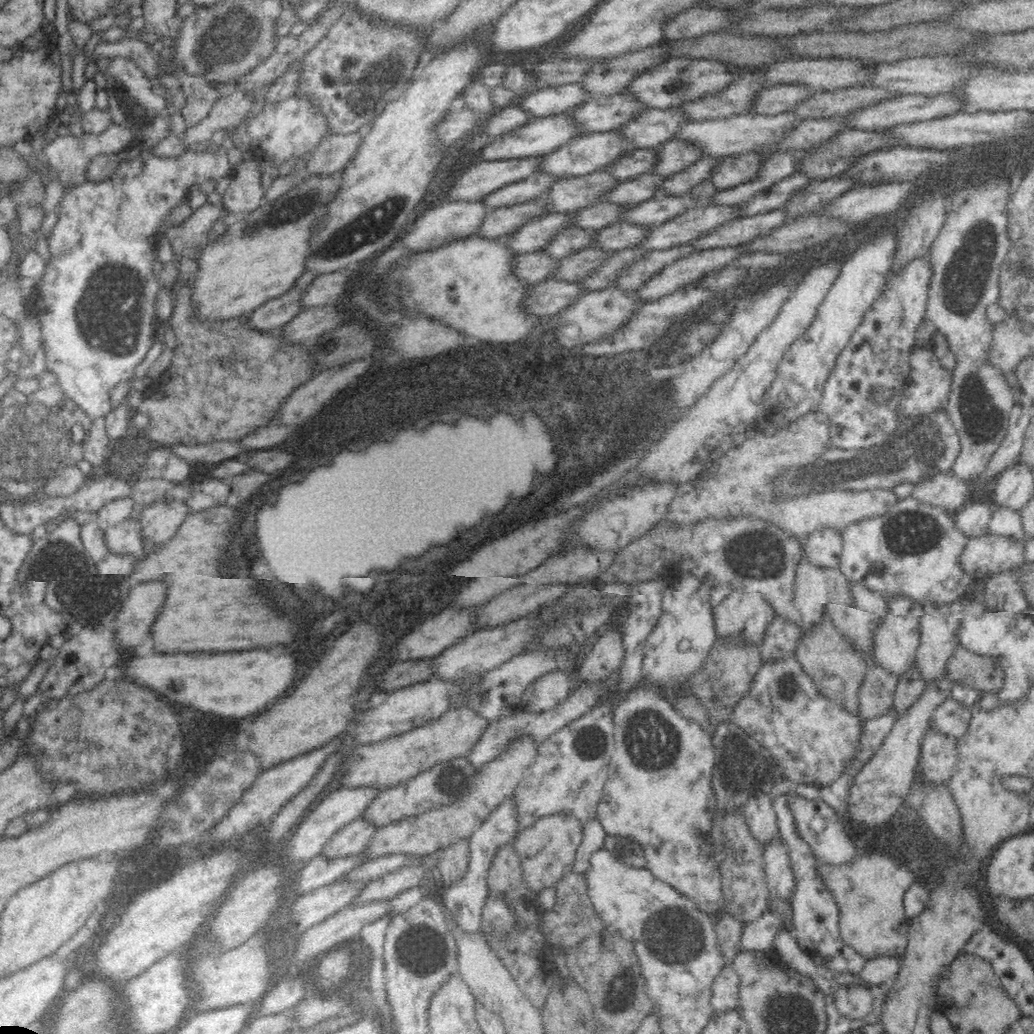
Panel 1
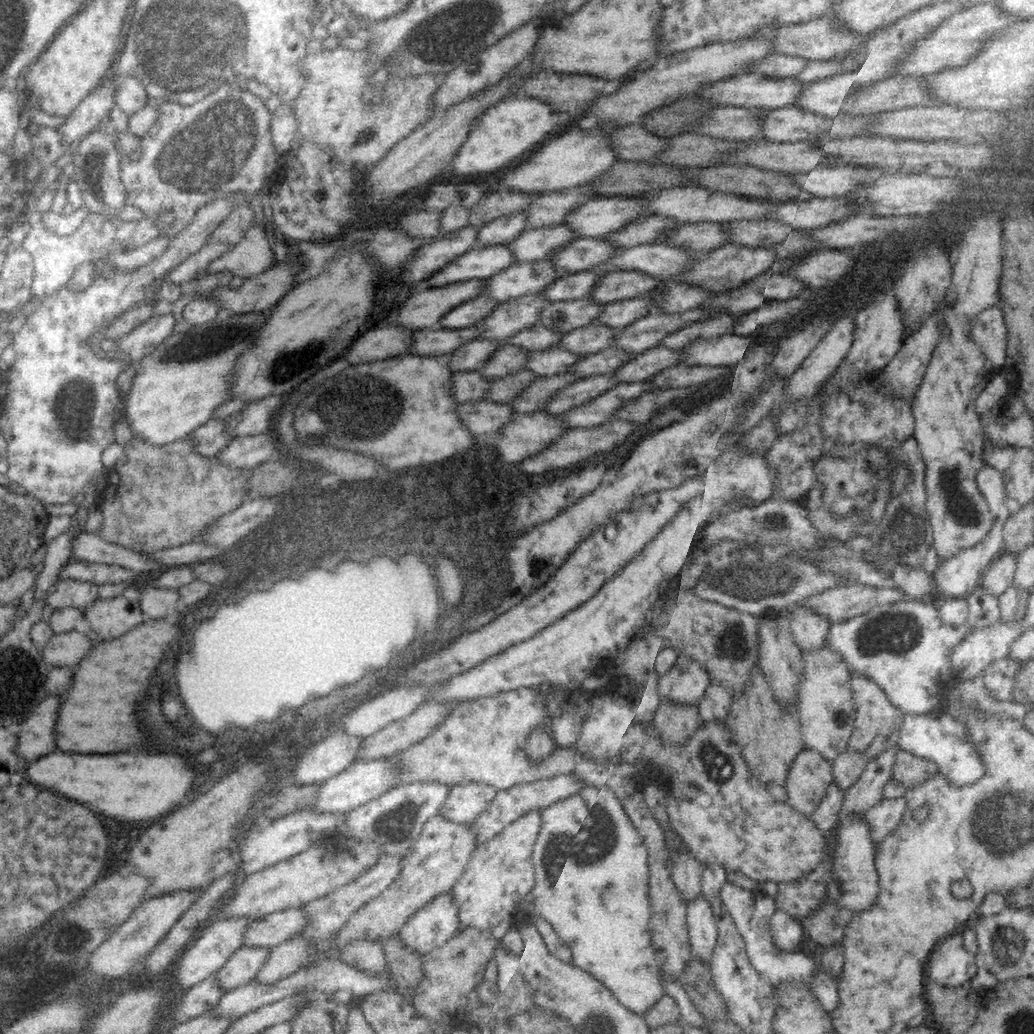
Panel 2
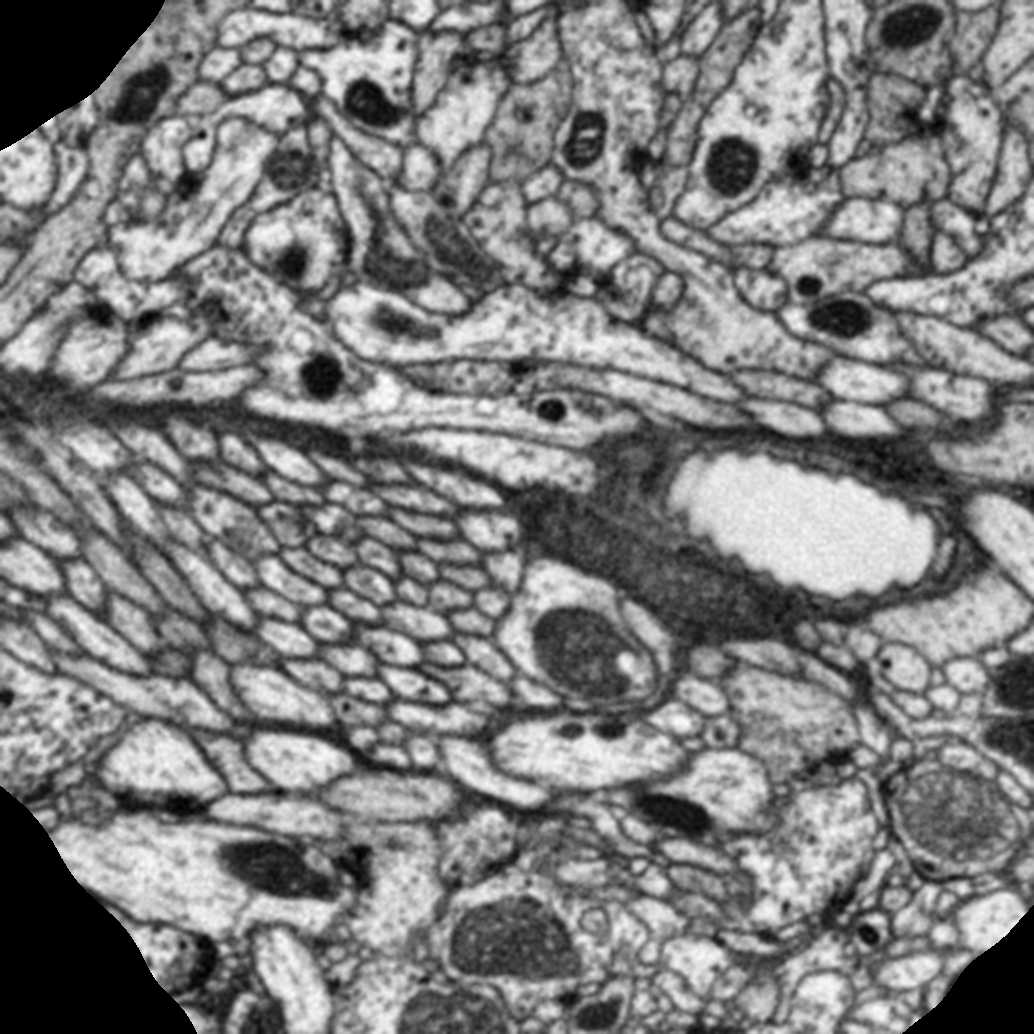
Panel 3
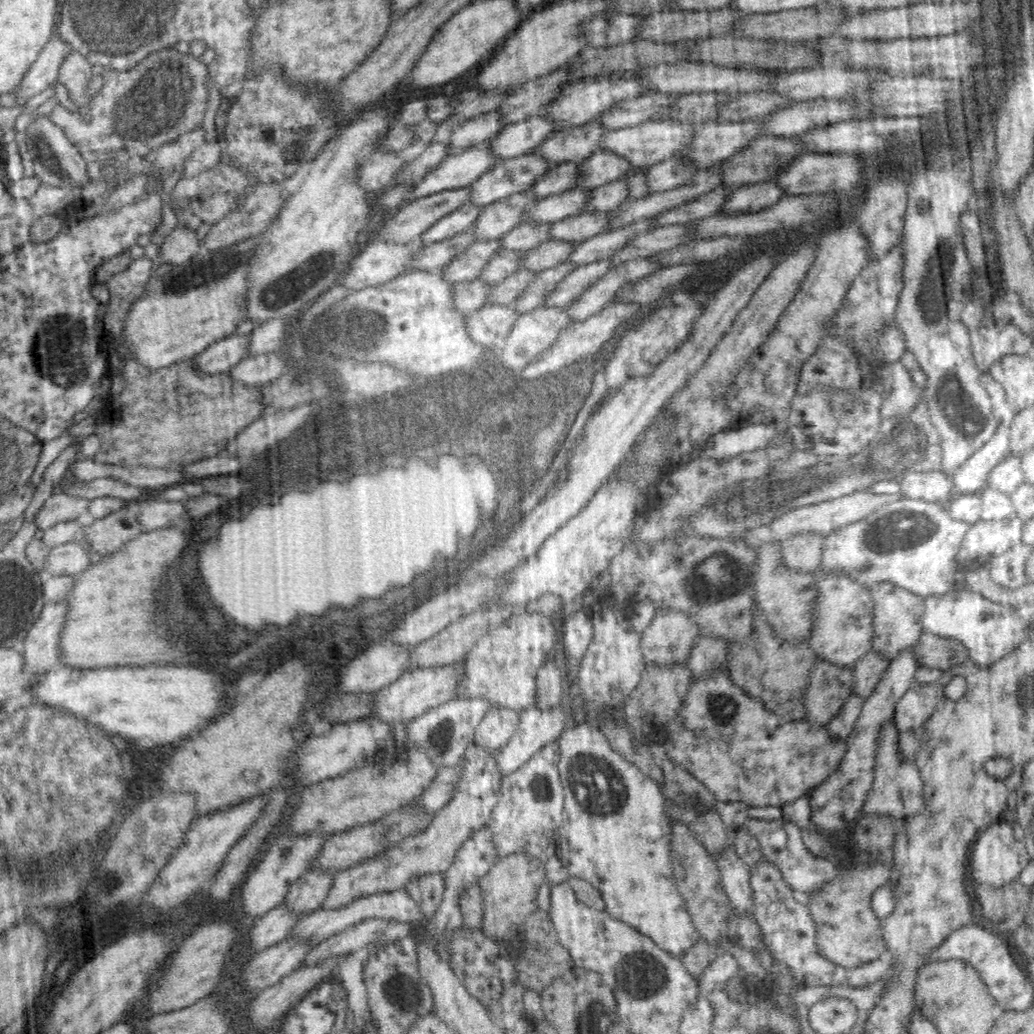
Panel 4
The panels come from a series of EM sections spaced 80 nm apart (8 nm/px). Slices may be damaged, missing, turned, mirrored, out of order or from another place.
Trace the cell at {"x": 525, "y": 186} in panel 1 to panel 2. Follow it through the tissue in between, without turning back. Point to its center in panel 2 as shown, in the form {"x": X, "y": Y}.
{"x": 462, "y": 317}

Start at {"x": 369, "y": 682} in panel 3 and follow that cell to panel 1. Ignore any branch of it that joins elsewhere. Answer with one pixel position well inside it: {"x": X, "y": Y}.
{"x": 554, "y": 101}

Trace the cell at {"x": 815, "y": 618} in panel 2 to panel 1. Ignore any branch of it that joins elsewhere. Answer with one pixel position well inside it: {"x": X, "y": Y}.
{"x": 823, "y": 547}

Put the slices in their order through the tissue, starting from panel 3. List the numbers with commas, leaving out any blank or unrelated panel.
3, 2, 4, 1

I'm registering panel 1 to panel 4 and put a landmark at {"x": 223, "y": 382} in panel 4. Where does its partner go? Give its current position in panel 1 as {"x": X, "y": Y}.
{"x": 258, "y": 347}

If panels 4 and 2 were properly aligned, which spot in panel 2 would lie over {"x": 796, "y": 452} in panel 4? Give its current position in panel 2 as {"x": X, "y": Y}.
{"x": 808, "y": 538}

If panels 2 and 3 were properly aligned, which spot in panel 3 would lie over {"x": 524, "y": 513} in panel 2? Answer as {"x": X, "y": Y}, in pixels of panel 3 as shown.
{"x": 526, "y": 457}

